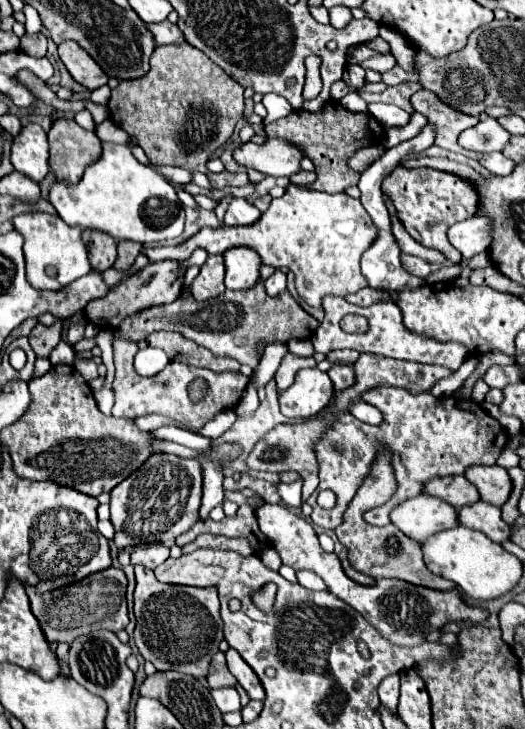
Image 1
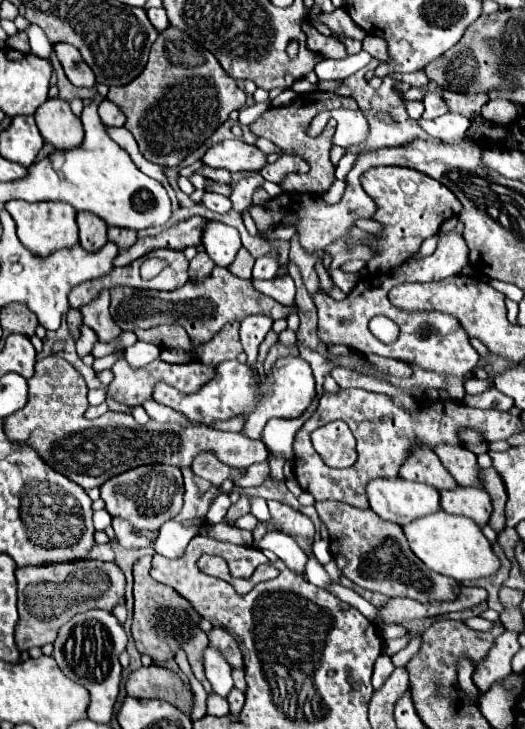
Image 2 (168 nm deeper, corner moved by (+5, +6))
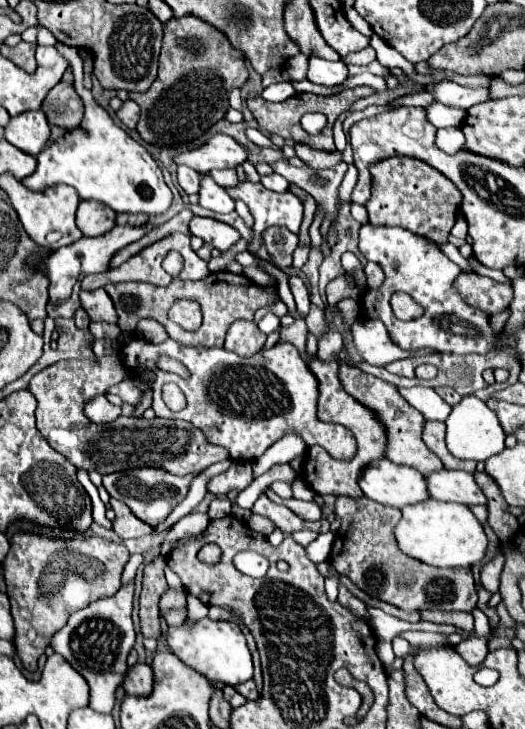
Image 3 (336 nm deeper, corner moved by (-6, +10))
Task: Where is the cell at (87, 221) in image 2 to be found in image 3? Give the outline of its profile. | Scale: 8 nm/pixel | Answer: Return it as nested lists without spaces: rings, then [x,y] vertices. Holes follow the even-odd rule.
[[[81,201],[77,209],[77,223],[83,235],[87,237],[99,237],[115,227],[117,213],[111,211],[111,207],[97,203],[97,201]]]

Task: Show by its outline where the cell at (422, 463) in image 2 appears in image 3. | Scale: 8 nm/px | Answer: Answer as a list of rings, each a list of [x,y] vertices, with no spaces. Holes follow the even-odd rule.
[[[343,363],[339,367],[339,379],[343,383],[343,389],[351,397],[355,397],[357,401],[361,401],[369,409],[375,409],[375,413],[379,415],[379,419],[383,421],[383,425],[387,425],[387,439],[389,439],[389,443],[387,443],[387,451],[389,451],[387,457],[393,463],[409,465],[409,467],[417,469],[423,475],[429,475],[433,471],[441,471],[443,469],[443,463],[439,461],[439,457],[435,453],[431,453],[431,449],[423,441],[425,417],[413,405],[409,405],[401,397],[399,389],[393,383],[387,383],[387,381],[383,381],[383,379],[371,375],[371,373],[365,373],[359,367],[347,365],[347,363]]]

